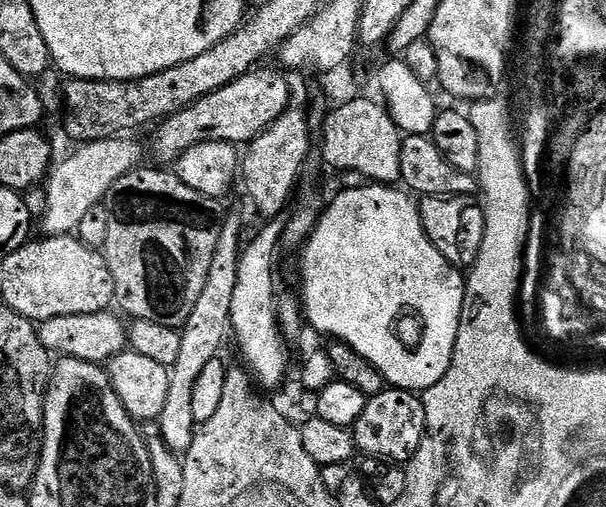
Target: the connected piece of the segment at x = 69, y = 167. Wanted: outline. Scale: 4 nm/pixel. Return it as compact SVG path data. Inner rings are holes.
M120 136L96 142L84 142L64 162L56 161L46 179L47 199L43 202L44 235L70 235L81 224L89 208L100 205L109 188L117 180L136 169L139 162L139 146L134 137Z

